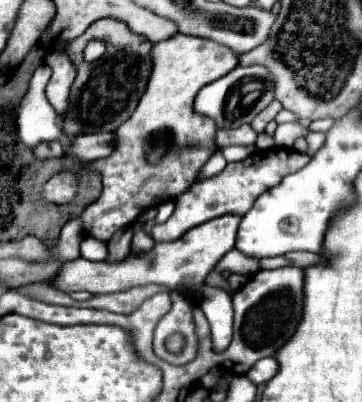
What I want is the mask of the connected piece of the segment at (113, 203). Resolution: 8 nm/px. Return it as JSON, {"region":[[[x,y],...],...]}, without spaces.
{"region":[[[175,34],[163,42],[157,42],[151,48],[151,78],[147,82],[147,90],[143,92],[143,98],[139,100],[131,118],[123,122],[119,130],[113,132],[115,134],[113,152],[107,158],[99,158],[83,166],[83,172],[99,172],[103,176],[103,194],[80,216],[85,236],[93,236],[101,242],[109,242],[117,230],[133,224],[141,212],[155,206],[157,202],[163,204],[165,200],[177,198],[183,190],[187,190],[195,182],[199,168],[217,150],[215,146],[217,126],[211,118],[203,118],[195,114],[193,100],[205,84],[221,78],[223,74],[231,72],[235,66],[237,66],[237,56],[227,46],[221,46],[205,38]]]}

